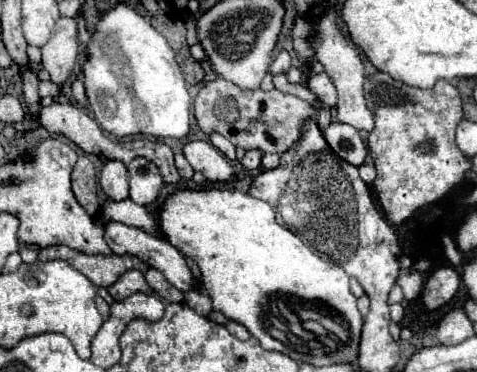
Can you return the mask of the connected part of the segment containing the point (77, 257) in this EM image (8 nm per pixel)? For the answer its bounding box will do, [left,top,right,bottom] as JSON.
[39,246,149,286]

